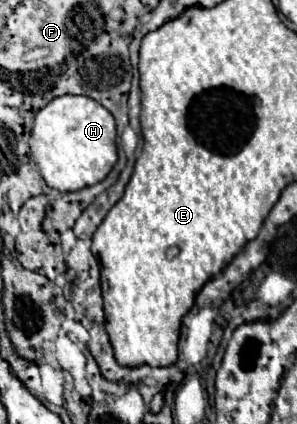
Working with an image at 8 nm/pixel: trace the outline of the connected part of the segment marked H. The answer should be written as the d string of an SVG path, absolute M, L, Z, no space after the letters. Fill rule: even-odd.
M56 97L36 113L30 135L30 151L48 187L58 191L80 191L96 185L112 171L118 159L114 117L90 97Z

